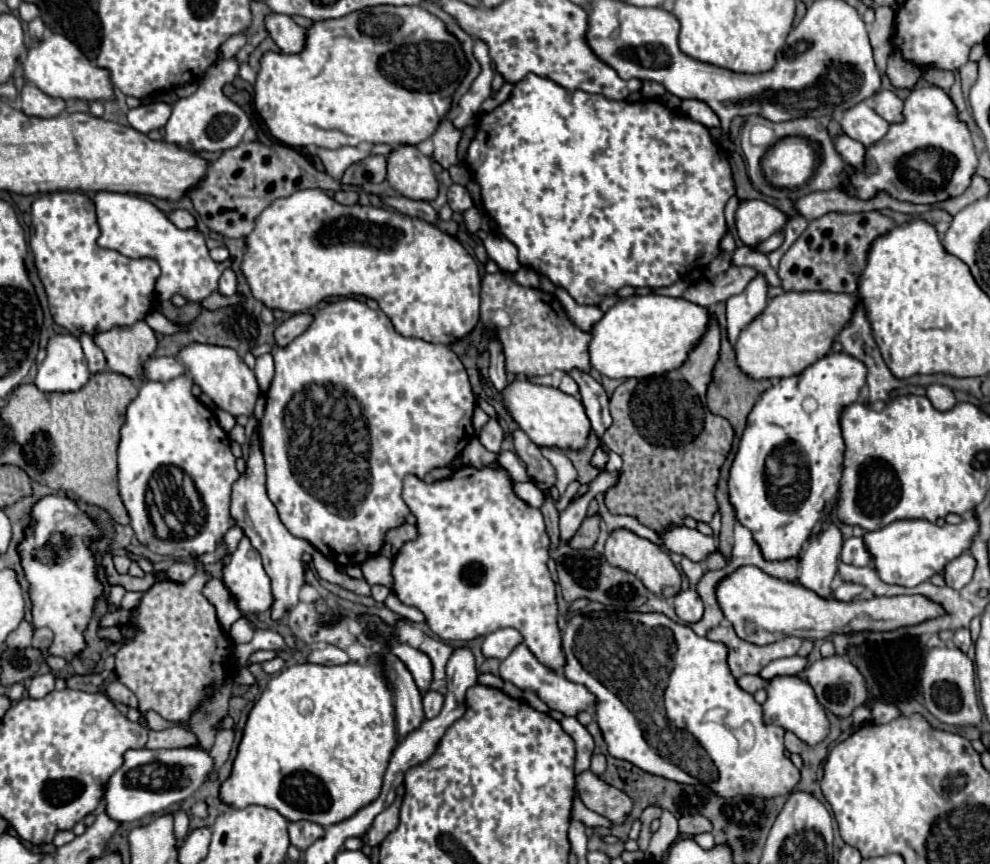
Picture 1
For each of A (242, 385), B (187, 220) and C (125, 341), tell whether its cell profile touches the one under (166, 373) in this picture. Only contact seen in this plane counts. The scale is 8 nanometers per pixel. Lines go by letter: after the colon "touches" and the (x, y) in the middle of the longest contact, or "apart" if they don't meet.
A: touches (181, 363)
B: apart
C: touches (141, 366)

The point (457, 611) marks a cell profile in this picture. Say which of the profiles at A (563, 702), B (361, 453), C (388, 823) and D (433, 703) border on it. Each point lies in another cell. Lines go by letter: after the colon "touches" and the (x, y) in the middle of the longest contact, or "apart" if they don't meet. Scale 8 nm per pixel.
A: touches (539, 660)
B: touches (402, 489)
C: apart
D: apart

